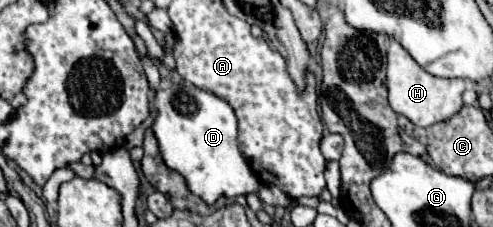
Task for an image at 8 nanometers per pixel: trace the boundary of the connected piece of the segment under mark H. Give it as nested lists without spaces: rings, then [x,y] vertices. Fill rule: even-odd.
[[[390,39],[390,47],[387,53],[386,87],[388,91],[388,101],[396,113],[402,113],[408,117],[414,125],[420,127],[430,127],[434,123],[440,123],[448,119],[450,115],[458,113],[462,103],[462,93],[464,93],[464,79],[442,79],[426,73],[410,55],[408,51],[396,41]]]

